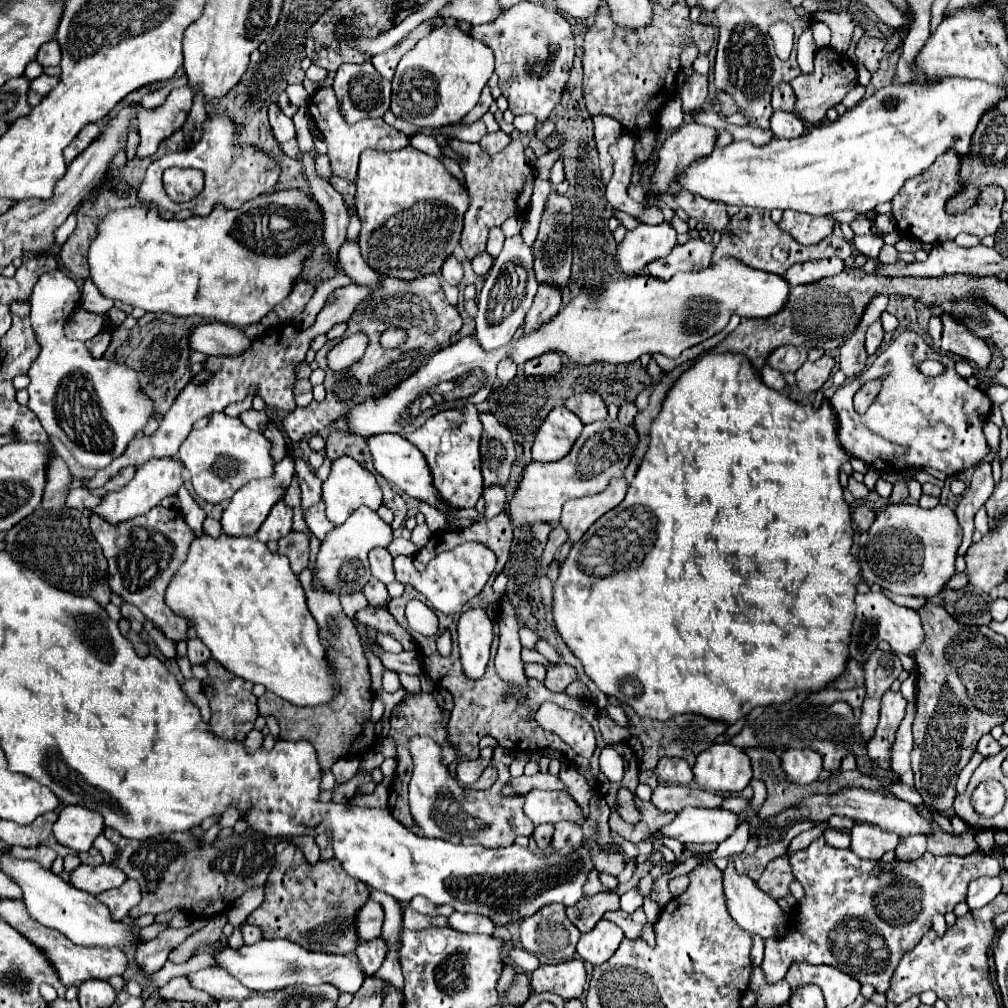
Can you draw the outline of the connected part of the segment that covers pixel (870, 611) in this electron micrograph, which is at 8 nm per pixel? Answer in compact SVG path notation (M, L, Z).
M866 593L856 595L856 623L852 629L852 641L850 641L850 657L856 659L860 665L868 659L868 655L876 649L878 639L884 639L890 643L890 647L896 653L912 655L918 651L918 647L924 643L926 633L922 627L922 619L914 609L900 607L894 601L890 601L884 593Z

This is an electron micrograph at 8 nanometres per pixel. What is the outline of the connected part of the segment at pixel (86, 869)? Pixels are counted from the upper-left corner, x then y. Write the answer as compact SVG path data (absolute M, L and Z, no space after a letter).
M80 865L70 873L70 883L76 889L88 891L92 895L100 895L102 891L120 887L124 881L126 881L126 875L120 869L110 865L98 865L98 867Z

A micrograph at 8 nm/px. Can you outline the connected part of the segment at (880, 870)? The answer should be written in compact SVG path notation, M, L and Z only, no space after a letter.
M818 837L810 843L810 847L796 851L790 855L794 875L802 883L806 897L798 903L798 915L794 917L792 931L788 939L766 943L764 961L760 965L764 979L768 983L782 981L786 971L796 961L806 961L812 965L832 965L860 983L870 983L876 991L884 993L890 987L890 977L898 967L898 961L918 945L922 935L932 927L932 917L936 913L950 913L962 901L966 901L966 887L972 879L981 876L999 876L1000 863L994 855L950 855L950 857L934 857L924 853L916 861L868 861L854 855L850 849L834 849L824 837Z

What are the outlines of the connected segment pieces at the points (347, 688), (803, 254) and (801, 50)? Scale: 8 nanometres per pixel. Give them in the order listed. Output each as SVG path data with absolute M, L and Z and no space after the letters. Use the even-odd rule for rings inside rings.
M306 567L298 575L306 599L308 599L308 609L318 621L320 627L320 639L324 641L326 655L330 663L336 667L336 679L342 685L342 693L326 705L314 707L314 709L280 709L280 697L268 697L262 695L258 699L258 709L260 715L274 715L278 725L280 725L280 737L288 741L300 741L306 739L316 747L320 765L324 769L330 769L332 763L348 753L360 753L368 745L372 745L374 735L370 735L370 707L372 707L372 691L370 691L370 671L366 663L366 655L360 643L360 635L352 623L352 619L342 611L342 605L338 597L330 591L316 591L310 587L312 573Z
M742 207L728 225L728 231L732 233L732 237L722 237L720 243L714 249L712 255L712 265L720 261L722 255L734 257L740 263L752 267L752 269L762 269L762 271L770 271L770 273L778 273L784 275L792 265L802 263L802 261L810 261L810 259L830 259L830 257L838 257L838 259L848 259L852 249L850 243L840 237L840 235L828 235L824 237L818 245L800 245L792 235L788 235L786 231L782 231L770 217L770 211L760 211L754 207Z
M808 27L808 31L804 31L798 39L798 65L802 69L802 73L810 73L812 71L812 61L814 61L814 53L816 53L816 43L812 37L812 27Z

